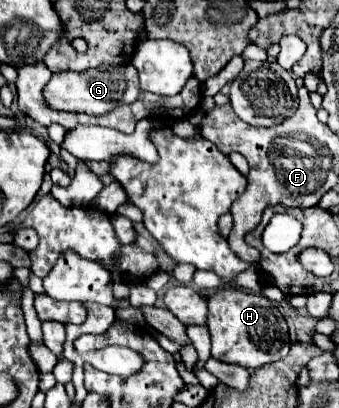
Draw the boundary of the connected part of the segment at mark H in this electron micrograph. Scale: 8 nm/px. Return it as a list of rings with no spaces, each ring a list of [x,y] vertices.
[[[233,288],[219,290],[207,302],[207,328],[211,334],[211,356],[225,364],[255,370],[283,360],[289,354],[287,322],[273,302],[261,294],[249,294]]]

